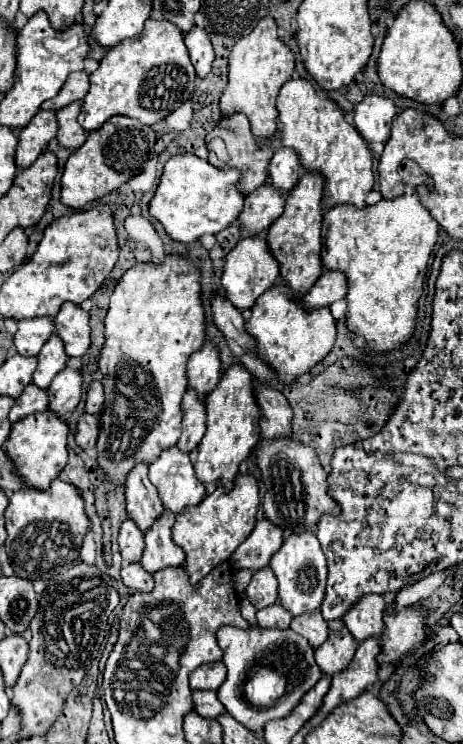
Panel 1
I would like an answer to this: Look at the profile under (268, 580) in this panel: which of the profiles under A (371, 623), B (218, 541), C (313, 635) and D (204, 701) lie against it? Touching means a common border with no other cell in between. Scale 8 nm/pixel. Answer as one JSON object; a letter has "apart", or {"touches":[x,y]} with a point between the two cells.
{"A":"apart","B":"apart","C":"apart","D":"apart"}

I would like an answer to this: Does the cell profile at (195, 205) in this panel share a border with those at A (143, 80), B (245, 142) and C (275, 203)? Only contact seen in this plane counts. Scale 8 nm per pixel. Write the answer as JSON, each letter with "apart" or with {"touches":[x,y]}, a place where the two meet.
{"A":"apart","B":{"touches":[240,178]},"C":{"touches":[243,207]}}

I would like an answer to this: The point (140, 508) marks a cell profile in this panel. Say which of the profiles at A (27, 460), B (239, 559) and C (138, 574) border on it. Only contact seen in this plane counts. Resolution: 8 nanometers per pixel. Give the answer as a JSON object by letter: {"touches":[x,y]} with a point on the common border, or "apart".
{"A":"apart","B":"apart","C":"apart"}

